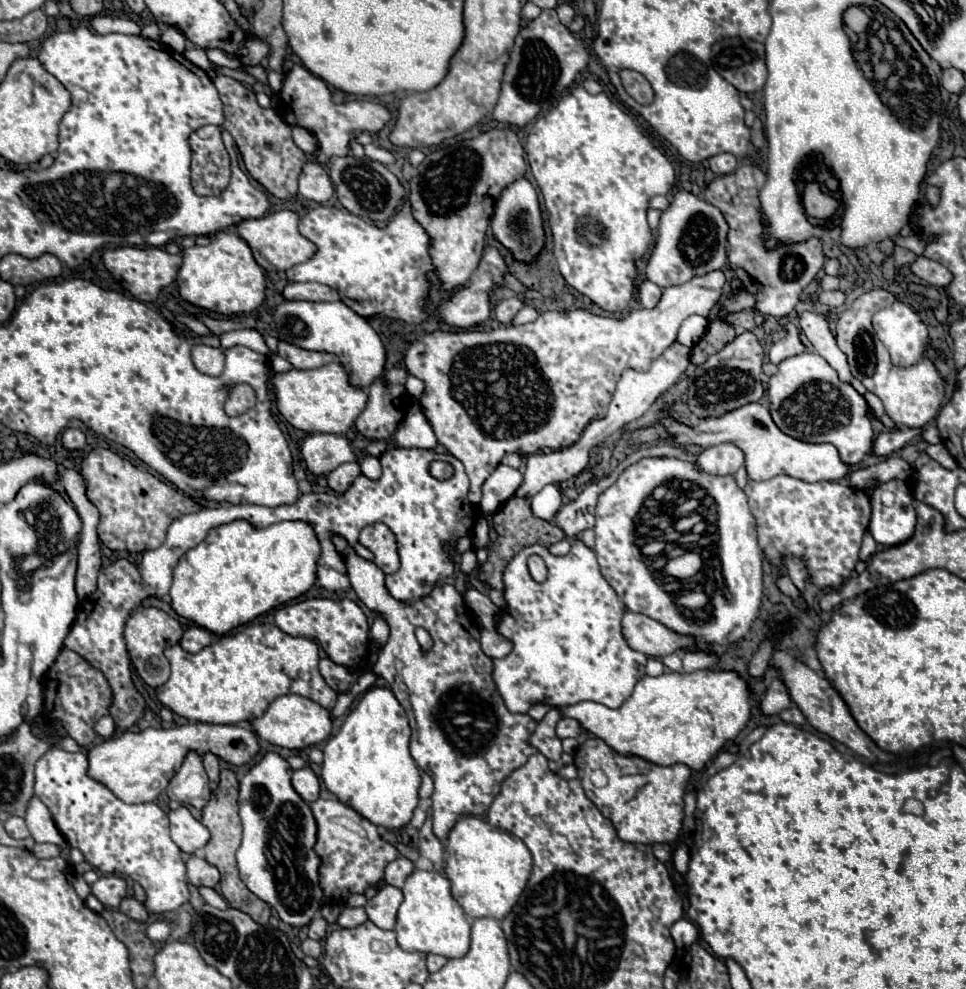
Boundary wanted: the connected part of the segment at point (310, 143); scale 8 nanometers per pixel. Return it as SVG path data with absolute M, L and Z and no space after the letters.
M294 128L292 130L292 134L294 134L294 142L296 142L296 146L302 150L302 152L312 152L312 150L316 150L316 138L314 138L314 134L312 132L308 132L306 128Z

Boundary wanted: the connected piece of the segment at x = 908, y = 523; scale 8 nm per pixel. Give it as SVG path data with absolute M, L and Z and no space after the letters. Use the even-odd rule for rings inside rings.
M890 480L880 484L872 496L872 518L870 532L882 546L894 546L906 542L916 526L916 512L912 508L912 494L908 484L902 480ZM890 490L894 494L894 504L886 506L882 502L882 492Z

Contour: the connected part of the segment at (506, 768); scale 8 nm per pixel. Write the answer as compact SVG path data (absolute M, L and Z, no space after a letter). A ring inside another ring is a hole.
M332 534L332 544L344 554L348 578L356 596L390 626L390 638L378 650L374 672L385 679L406 711L412 730L411 756L434 780L434 834L440 840L446 840L456 816L482 814L488 810L498 796L504 778L536 752L536 748L526 742L534 732L536 722L528 714L512 714L504 706L492 682L492 658L480 648L476 618L466 610L464 598L452 584L440 584L430 596L406 604L388 594L384 584L386 574L374 562L360 558L338 534ZM416 626L430 630L430 650L422 650L416 642Z

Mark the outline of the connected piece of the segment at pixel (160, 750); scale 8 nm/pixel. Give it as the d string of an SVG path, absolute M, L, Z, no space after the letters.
M188 722L168 730L148 728L136 734L124 732L120 738L104 740L88 752L88 774L94 780L104 782L126 804L154 802L166 790L172 776L180 770L188 752L196 752L198 756L216 754L228 764L244 766L260 752L260 740L248 728L202 722Z

